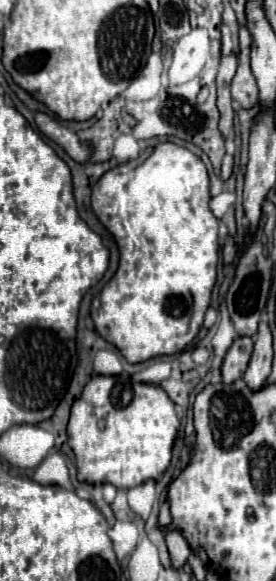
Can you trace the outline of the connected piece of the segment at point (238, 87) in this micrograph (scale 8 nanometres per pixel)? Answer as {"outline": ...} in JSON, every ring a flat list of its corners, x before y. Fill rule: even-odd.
{"outline":[[240,26,240,54,238,54,238,70,232,80,232,98,242,108,252,108,258,102,258,86,250,68,250,32,246,26]]}

